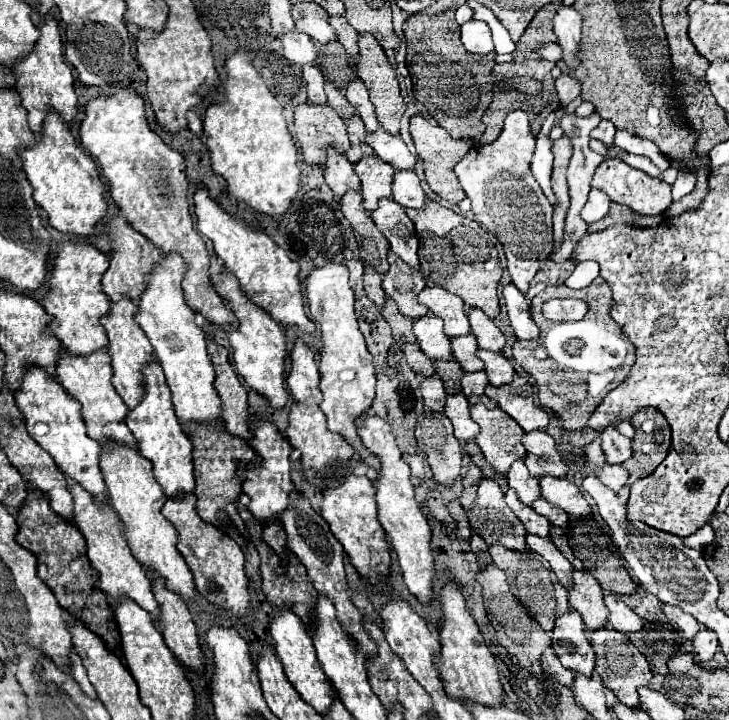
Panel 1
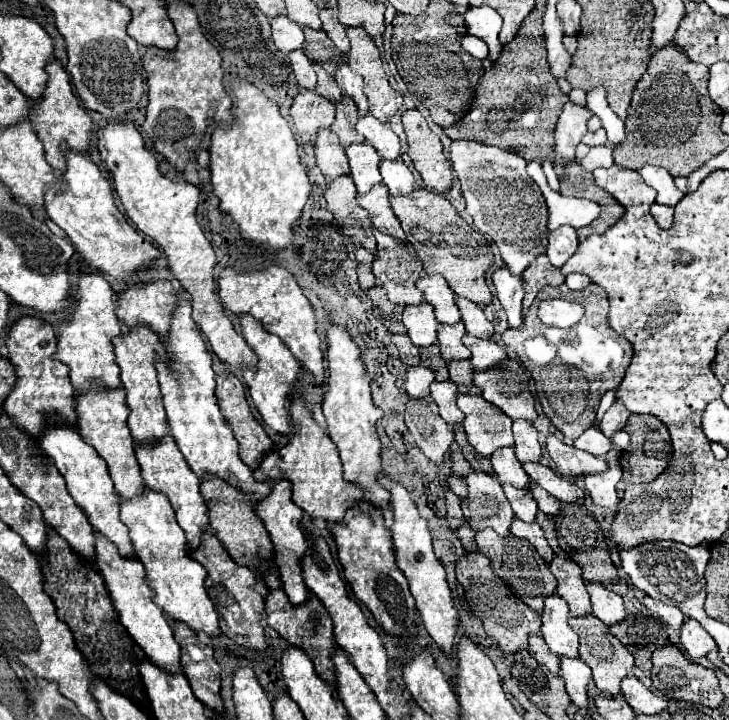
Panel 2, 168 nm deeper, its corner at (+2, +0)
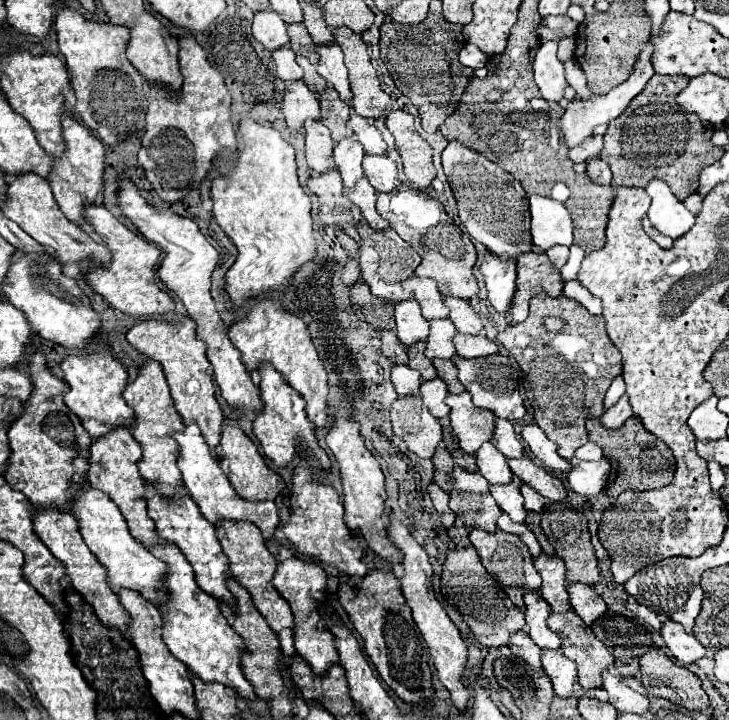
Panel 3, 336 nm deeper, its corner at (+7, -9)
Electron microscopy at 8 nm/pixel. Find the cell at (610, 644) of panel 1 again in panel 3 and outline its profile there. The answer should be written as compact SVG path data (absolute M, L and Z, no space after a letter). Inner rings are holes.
M574 610L564 612L564 614L552 612L550 618L548 618L548 626L560 636L562 654L564 654L566 658L570 658L572 662L576 662L576 666L578 666L578 684L580 684L584 690L602 688L602 672L608 670L610 666L614 666L614 664L616 664L616 658L608 652L608 648L602 646L602 642L594 636L592 628L588 628L588 626L574 614Z

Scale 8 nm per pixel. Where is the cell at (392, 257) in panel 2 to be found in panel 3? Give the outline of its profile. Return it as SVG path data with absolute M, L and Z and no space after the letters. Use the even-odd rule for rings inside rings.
M362 220L358 226L358 234L360 234L360 270L362 270L362 278L364 282L370 286L372 294L378 298L384 298L388 302L402 302L412 298L412 294L408 294L402 288L402 282L406 278L410 278L416 270L416 266L420 264L420 256L412 250L412 246L408 246L408 242L404 242L392 228L390 230L372 230L366 226L366 222Z

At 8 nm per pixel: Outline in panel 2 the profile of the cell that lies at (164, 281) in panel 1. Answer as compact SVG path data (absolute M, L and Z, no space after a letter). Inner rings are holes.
M185 293L179 295L177 311L173 313L171 331L165 341L169 345L169 365L159 361L159 383L163 393L163 405L167 413L167 423L171 429L171 435L175 443L179 445L179 451L187 459L191 471L203 479L203 475L211 473L221 477L225 483L245 491L253 493L257 501L265 499L271 493L269 481L255 481L253 471L239 459L237 455L237 441L225 423L217 397L215 397L215 373L211 369L211 355L207 353L205 341L201 333L195 327L195 321L191 319L191 301Z

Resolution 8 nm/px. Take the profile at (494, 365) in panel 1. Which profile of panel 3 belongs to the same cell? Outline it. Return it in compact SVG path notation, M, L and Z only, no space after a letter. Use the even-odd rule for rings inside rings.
M456 334L454 346L460 358L484 358L498 352L498 346L488 340L484 334L468 336L468 334Z

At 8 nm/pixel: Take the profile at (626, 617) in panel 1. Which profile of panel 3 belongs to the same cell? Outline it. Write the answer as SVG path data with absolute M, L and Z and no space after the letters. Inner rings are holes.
M572 582L568 584L568 594L574 606L574 612L584 620L586 626L592 626L592 622L596 622L596 618L602 618L608 610L606 602L594 592L592 586Z

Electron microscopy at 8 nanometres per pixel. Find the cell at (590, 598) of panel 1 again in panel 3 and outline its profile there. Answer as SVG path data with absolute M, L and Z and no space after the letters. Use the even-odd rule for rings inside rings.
M540 554L534 560L534 566L536 566L538 574L542 576L540 594L546 598L552 612L568 612L568 610L572 610L570 596L568 596L568 590L566 590L564 562L558 556Z

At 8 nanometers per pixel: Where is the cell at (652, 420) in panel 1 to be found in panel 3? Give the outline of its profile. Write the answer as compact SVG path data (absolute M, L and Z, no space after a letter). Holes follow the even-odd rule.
M634 416L628 418L622 430L604 430L604 426L600 426L600 420L592 418L586 422L586 430L588 430L590 442L596 442L604 450L604 456L612 462L608 488L606 488L608 496L616 498L624 490L640 490L640 492L654 490L654 488L668 486L672 482L674 468L676 468L672 450L662 440L658 440L654 434L646 432L638 418Z

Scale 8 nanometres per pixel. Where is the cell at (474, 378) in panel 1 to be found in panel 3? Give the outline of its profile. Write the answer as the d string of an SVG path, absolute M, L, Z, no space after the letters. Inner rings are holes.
M436 358L436 360L432 360L432 362L434 362L434 368L438 370L438 376L446 382L446 386L448 386L448 390L450 390L452 394L464 392L462 384L460 384L460 380L458 380L458 376L456 376L456 366L454 366L452 360L440 360L440 358Z

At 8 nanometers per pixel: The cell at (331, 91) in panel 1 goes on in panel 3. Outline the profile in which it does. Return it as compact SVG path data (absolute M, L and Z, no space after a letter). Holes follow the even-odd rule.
M298 56L296 60L298 60L298 64L300 64L302 70L304 70L304 82L306 82L306 86L310 86L312 92L322 94L322 92L326 90L326 82L324 82L324 78L316 72L316 66L312 66L304 56Z

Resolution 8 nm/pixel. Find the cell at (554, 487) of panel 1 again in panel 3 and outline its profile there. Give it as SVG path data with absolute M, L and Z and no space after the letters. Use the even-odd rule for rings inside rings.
M520 458L520 460L508 460L512 474L522 482L532 486L538 494L542 494L544 498L552 500L552 502L562 502L566 500L568 492L564 488L564 484L560 482L560 478L556 478L556 474L544 470L542 466L534 464L530 458Z

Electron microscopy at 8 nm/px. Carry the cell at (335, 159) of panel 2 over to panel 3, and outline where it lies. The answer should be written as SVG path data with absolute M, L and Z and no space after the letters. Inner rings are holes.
M308 120L306 128L306 160L308 166L316 174L326 174L328 170L336 168L334 164L334 142L330 138L330 130L320 120Z

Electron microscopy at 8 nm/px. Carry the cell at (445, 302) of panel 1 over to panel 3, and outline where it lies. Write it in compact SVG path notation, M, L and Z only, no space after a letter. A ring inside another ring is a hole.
M412 276L404 282L404 286L414 292L414 298L422 306L422 316L426 320L448 318L448 308L444 306L444 300L442 300L442 294L436 288L436 282L432 282L430 278Z

